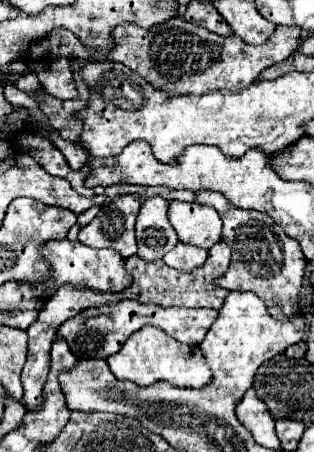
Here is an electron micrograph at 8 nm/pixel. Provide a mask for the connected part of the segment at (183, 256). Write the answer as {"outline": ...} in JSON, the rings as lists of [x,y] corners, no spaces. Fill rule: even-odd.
{"outline":[[[179,242],[173,250],[169,250],[169,254],[163,258],[163,262],[179,272],[193,272],[195,268],[203,266],[207,260],[207,250],[191,246],[191,244],[183,244]]]}

